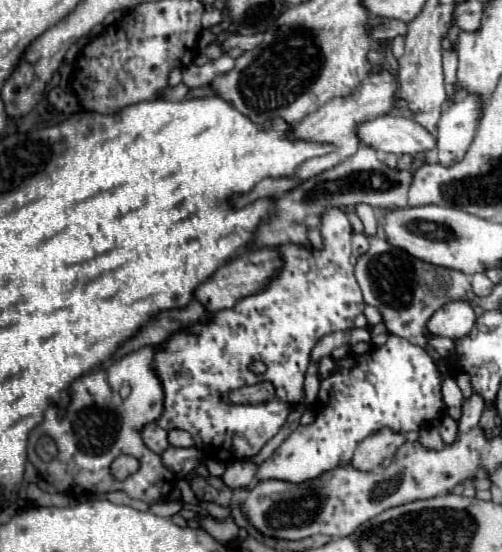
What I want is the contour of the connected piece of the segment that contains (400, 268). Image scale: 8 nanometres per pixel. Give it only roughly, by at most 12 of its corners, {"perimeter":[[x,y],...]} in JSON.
{"perimeter":[[373,235],[355,265],[367,305],[389,333],[423,347],[443,375],[445,411],[463,393],[427,341],[427,319],[477,297],[461,271]]}

